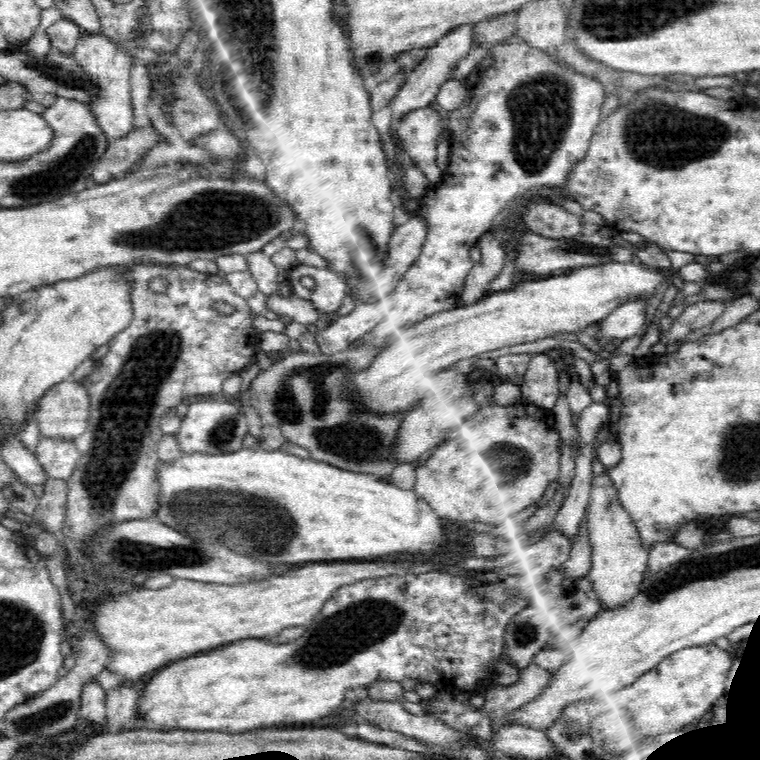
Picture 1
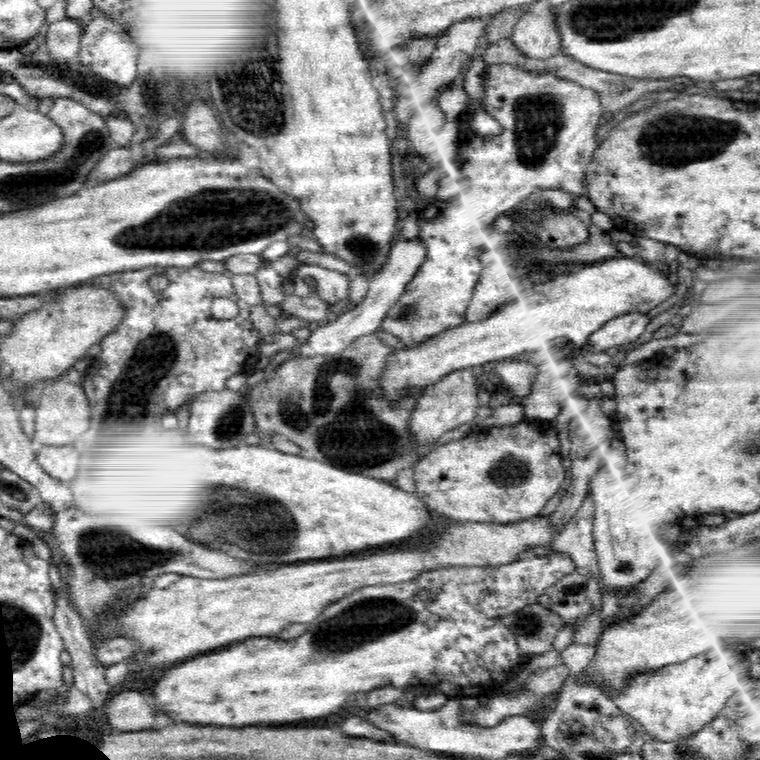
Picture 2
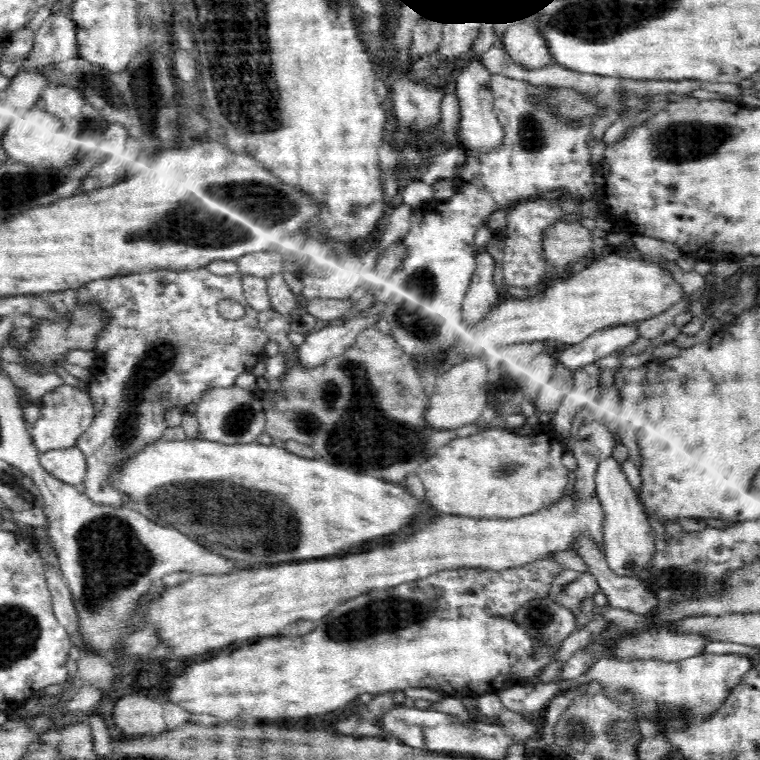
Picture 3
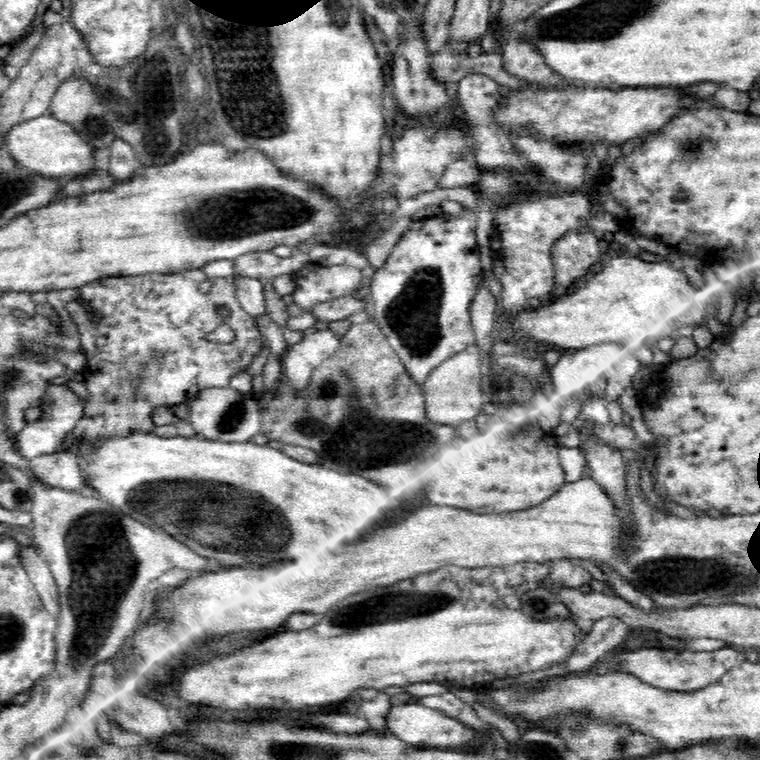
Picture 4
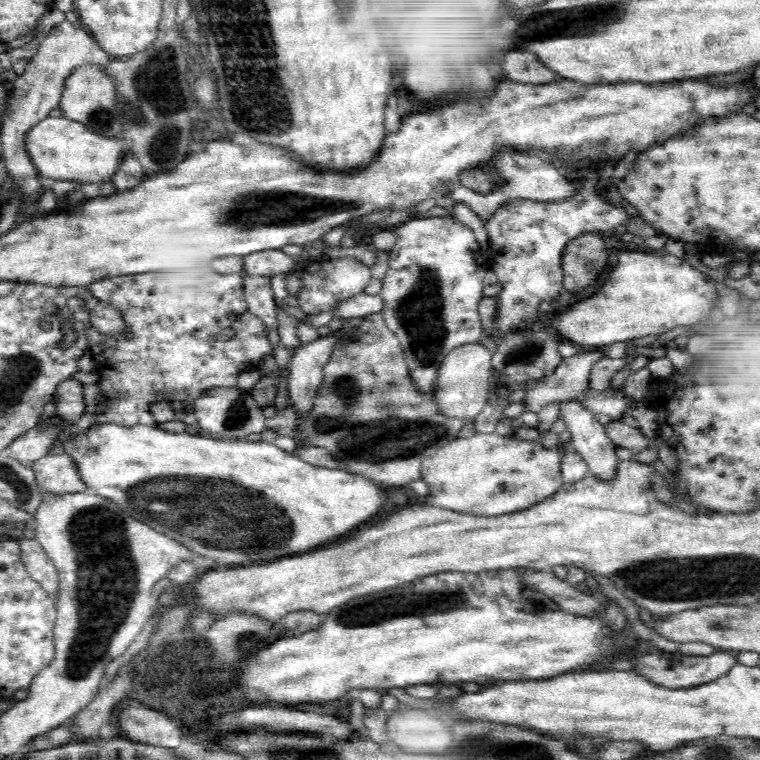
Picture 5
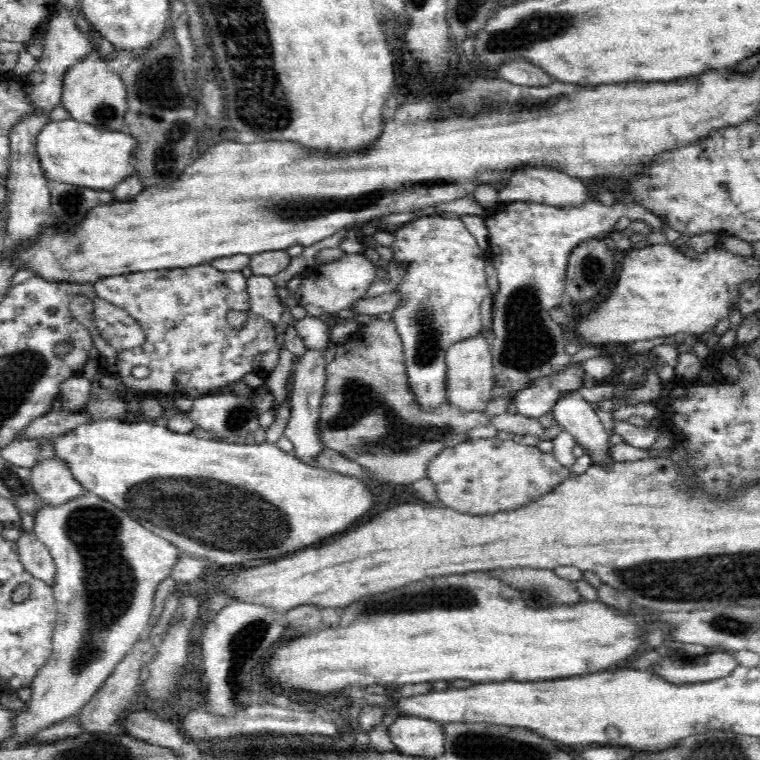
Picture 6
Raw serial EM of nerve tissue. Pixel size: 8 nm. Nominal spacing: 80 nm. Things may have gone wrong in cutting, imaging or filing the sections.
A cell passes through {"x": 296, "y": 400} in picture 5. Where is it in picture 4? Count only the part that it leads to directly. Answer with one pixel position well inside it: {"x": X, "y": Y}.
{"x": 311, "y": 351}

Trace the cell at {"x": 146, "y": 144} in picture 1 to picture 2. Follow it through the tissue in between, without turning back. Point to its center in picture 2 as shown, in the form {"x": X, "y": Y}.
{"x": 118, "y": 163}

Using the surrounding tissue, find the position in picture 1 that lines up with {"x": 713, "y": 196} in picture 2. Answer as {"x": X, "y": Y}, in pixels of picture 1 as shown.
{"x": 713, "y": 195}

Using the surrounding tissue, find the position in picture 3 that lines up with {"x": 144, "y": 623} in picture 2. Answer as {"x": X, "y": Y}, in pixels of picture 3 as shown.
{"x": 147, "y": 621}

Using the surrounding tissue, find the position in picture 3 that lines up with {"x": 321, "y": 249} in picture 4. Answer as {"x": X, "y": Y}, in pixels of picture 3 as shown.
{"x": 318, "y": 245}

